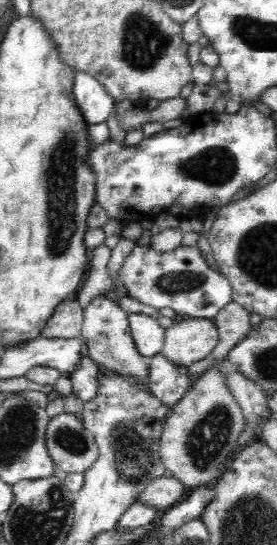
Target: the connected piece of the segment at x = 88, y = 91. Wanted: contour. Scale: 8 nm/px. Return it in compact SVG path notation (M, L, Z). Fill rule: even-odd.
M74 72L71 96L88 125L105 122L115 107L103 85L85 72Z

